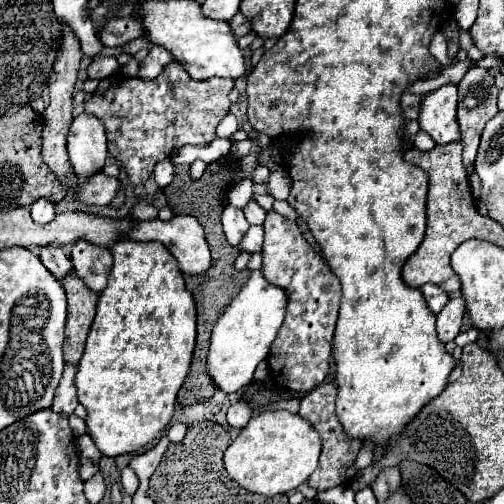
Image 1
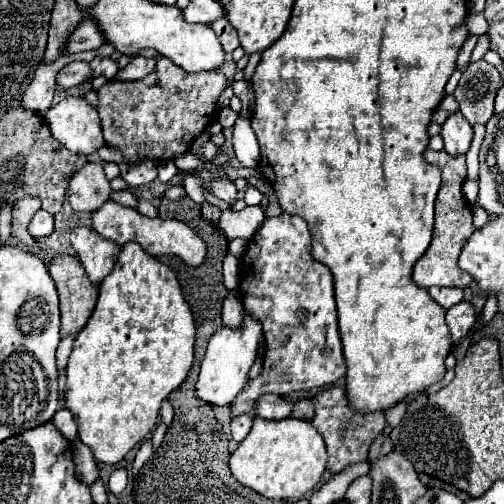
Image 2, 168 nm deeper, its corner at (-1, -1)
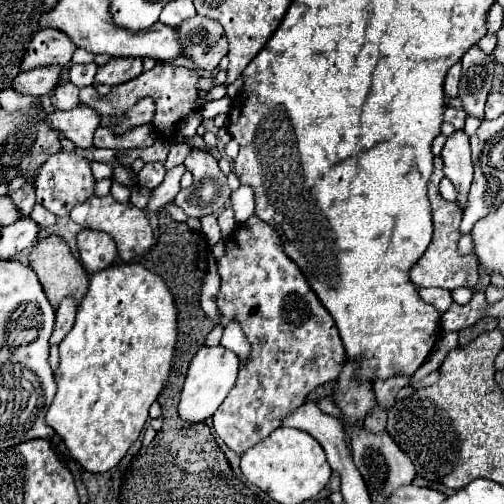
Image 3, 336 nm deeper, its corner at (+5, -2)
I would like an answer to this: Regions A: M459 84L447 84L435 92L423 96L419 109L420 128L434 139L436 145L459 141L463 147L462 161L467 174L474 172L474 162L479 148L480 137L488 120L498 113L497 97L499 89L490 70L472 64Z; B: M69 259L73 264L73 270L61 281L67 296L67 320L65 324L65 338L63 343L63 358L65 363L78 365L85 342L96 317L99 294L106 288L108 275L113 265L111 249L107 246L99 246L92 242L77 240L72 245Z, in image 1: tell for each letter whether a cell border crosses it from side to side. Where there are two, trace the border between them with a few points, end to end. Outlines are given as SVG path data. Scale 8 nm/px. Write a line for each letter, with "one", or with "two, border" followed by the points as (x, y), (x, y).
A: two, border (457, 85), (456, 117), (460, 132), (459, 140)
B: two, border (73, 269), (85, 283), (98, 295)

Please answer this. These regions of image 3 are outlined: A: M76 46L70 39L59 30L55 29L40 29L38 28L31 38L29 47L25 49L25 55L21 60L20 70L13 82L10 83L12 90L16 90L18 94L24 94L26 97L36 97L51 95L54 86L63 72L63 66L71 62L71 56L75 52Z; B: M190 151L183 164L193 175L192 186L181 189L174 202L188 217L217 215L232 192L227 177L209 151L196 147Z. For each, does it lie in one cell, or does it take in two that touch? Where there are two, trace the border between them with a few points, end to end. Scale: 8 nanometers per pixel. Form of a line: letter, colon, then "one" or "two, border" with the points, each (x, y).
A: two, border (62, 67), (50, 64), (22, 71)
B: one

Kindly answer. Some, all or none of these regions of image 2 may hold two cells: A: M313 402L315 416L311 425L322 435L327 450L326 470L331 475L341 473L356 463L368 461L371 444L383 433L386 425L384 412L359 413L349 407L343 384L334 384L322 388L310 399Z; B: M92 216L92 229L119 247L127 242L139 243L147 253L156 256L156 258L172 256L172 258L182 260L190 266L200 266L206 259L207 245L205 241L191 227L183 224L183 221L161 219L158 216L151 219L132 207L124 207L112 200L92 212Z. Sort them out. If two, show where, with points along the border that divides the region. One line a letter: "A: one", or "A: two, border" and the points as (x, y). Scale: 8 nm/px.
A: one
B: one

